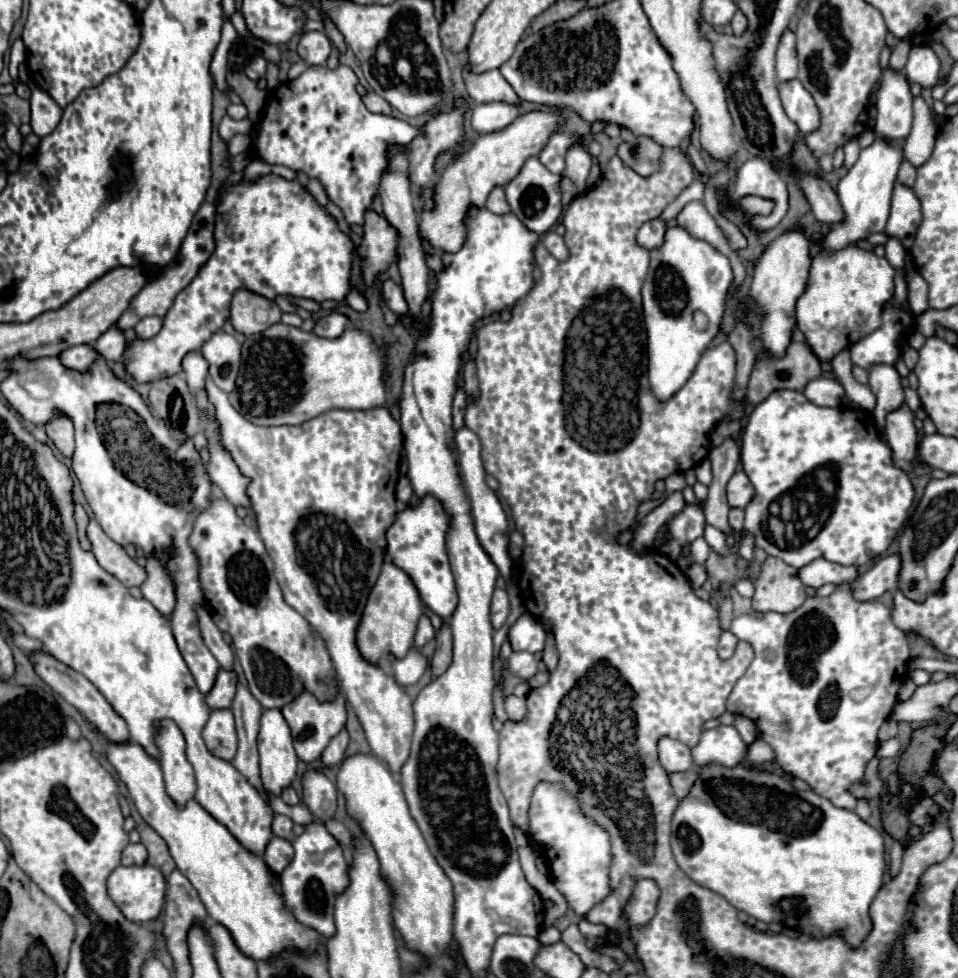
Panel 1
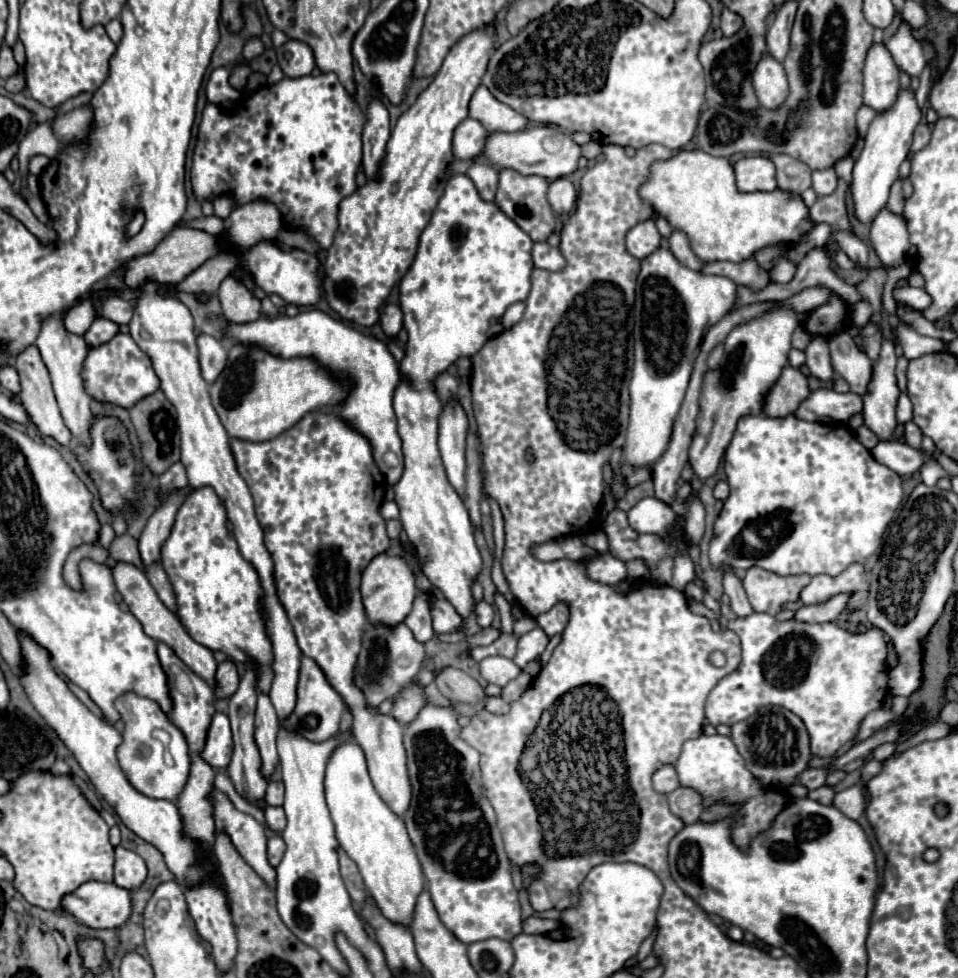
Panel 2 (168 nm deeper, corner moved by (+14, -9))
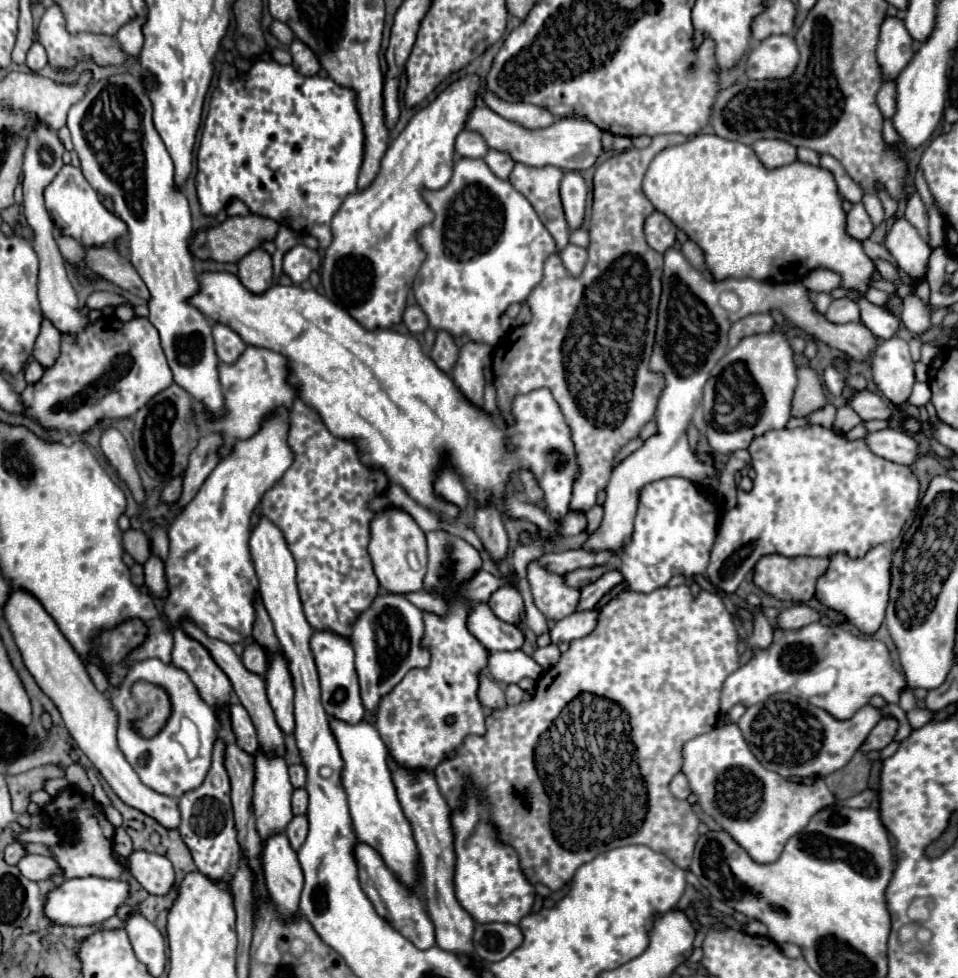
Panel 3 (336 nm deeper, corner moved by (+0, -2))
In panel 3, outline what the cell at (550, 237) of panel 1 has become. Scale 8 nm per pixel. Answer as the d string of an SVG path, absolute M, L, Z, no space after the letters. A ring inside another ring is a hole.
M568 243L568 245L560 251L560 259L562 259L562 263L566 265L566 269L568 269L572 275L580 275L580 273L582 273L586 257L588 257L586 249L582 249L582 247L578 247L578 245L572 245L572 243Z

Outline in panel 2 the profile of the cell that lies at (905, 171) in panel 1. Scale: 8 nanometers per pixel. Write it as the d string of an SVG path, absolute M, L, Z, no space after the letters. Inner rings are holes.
M896 180L892 184L892 190L890 190L890 198L888 198L888 204L886 208L890 208L890 212L902 216L902 208L904 208L904 194L902 194L902 182Z

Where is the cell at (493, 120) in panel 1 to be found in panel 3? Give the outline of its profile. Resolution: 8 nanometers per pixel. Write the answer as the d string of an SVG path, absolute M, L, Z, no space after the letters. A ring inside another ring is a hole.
M464 129L458 139L456 139L456 151L462 155L462 157L484 157L488 153L488 145L486 141L482 139L480 133L476 131L470 131L470 129Z

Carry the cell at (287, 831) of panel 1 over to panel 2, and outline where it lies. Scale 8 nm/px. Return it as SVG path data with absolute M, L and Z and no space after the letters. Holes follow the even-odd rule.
M266 806L264 814L266 814L266 822L268 822L268 826L270 826L274 832L280 834L280 832L286 828L286 814L284 814L284 808L282 808L282 806L278 806L278 808L274 808L274 806Z

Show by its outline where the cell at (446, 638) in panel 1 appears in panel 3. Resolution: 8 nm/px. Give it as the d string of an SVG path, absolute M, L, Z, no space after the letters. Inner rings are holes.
M480 673L480 685L478 685L478 699L482 705L490 707L490 709L500 709L506 705L504 701L504 691L502 687L494 681L494 679L488 679L484 673Z

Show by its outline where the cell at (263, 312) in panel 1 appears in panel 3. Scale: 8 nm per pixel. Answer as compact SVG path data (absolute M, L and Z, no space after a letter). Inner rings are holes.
M254 249L238 261L238 279L254 295L262 295L272 285L272 259L266 251Z

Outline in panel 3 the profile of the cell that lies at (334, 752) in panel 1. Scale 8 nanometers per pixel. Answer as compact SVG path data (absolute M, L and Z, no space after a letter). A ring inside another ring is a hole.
M380 593L376 601L362 613L362 617L354 625L352 645L356 651L356 673L360 679L360 695L366 711L374 711L380 705L380 699L386 697L410 669L424 669L430 665L430 653L422 645L422 637L424 637L424 615L404 595Z

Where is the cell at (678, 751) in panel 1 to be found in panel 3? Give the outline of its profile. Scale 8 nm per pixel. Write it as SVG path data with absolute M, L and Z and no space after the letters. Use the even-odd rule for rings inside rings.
M684 773L674 775L674 779L670 781L670 791L678 799L686 799L690 795L690 785L688 785L688 779L686 779Z

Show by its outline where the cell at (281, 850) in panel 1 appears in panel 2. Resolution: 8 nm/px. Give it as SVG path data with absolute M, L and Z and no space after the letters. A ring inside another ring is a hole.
M276 834L276 836L272 836L268 840L268 860L270 860L272 866L278 866L280 864L284 850L286 850L286 844L284 844L284 840L282 840L280 834Z

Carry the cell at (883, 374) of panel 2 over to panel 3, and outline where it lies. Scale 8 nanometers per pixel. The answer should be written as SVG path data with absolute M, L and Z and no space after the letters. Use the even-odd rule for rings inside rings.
M900 337L882 341L872 359L874 383L890 399L892 405L900 407L908 401L914 385L914 361L910 357L908 343Z

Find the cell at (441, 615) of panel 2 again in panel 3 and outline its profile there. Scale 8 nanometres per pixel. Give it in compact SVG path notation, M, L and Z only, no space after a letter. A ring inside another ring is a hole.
M476 603L470 609L466 627L488 651L520 649L524 641L524 635L518 631L518 627L500 621L486 603Z

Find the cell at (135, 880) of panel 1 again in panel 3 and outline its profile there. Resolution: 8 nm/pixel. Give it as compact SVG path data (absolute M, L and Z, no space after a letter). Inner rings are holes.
M84 877L84 879L66 879L52 893L48 893L44 913L54 923L60 925L100 925L108 917L114 917L118 907L130 897L130 885L120 879L102 879L102 877Z

